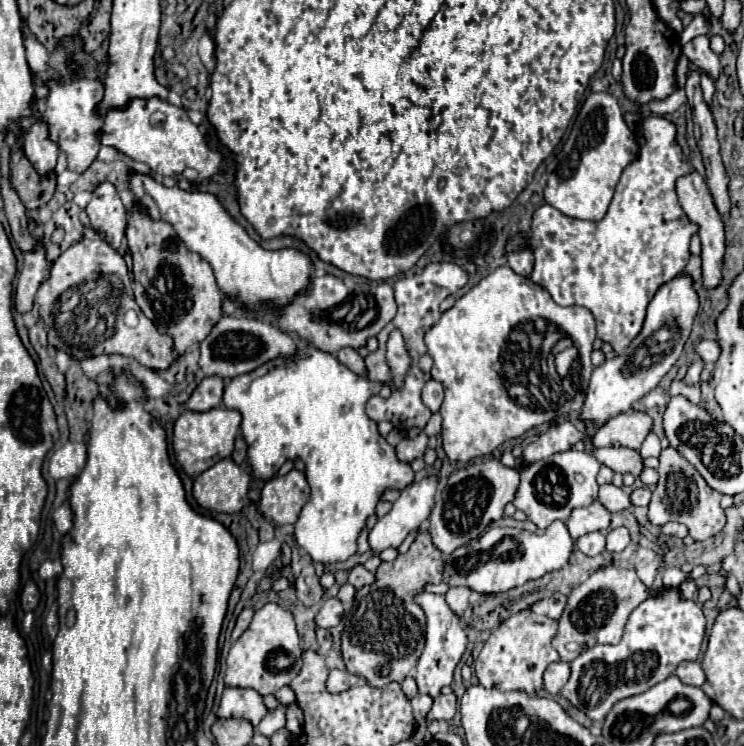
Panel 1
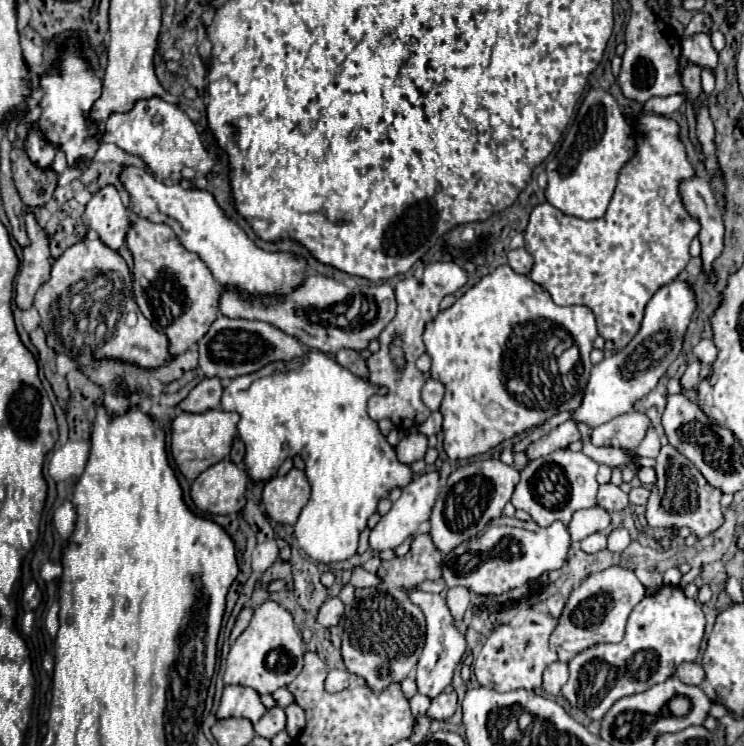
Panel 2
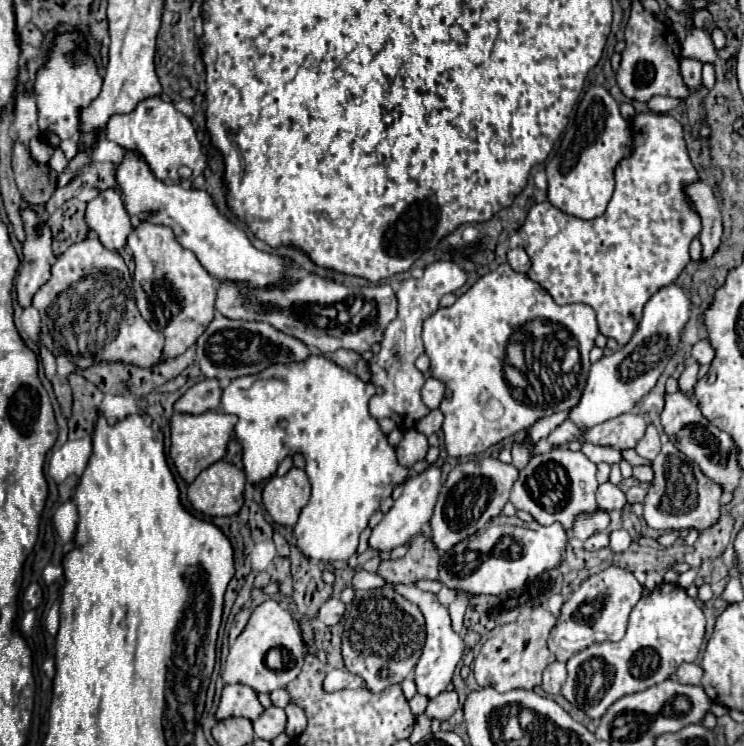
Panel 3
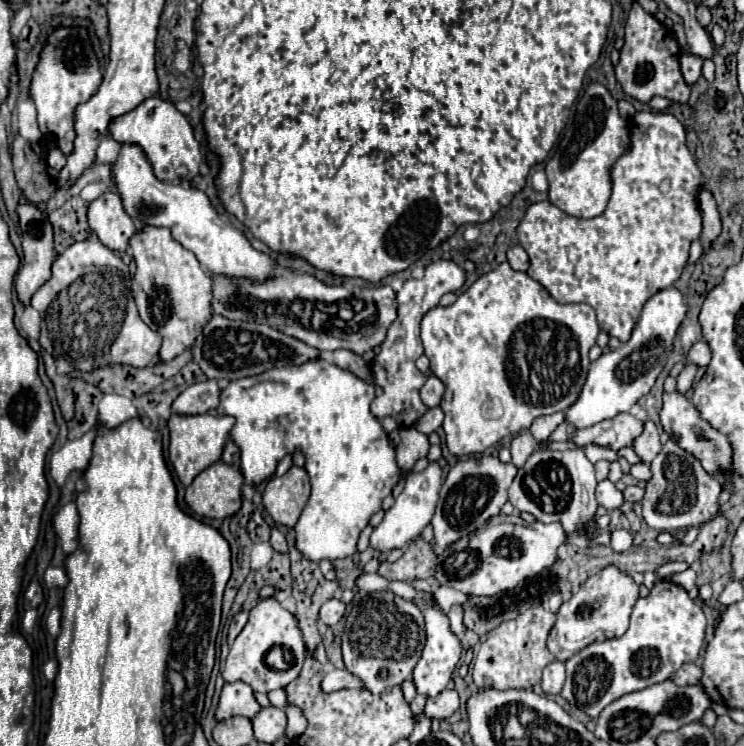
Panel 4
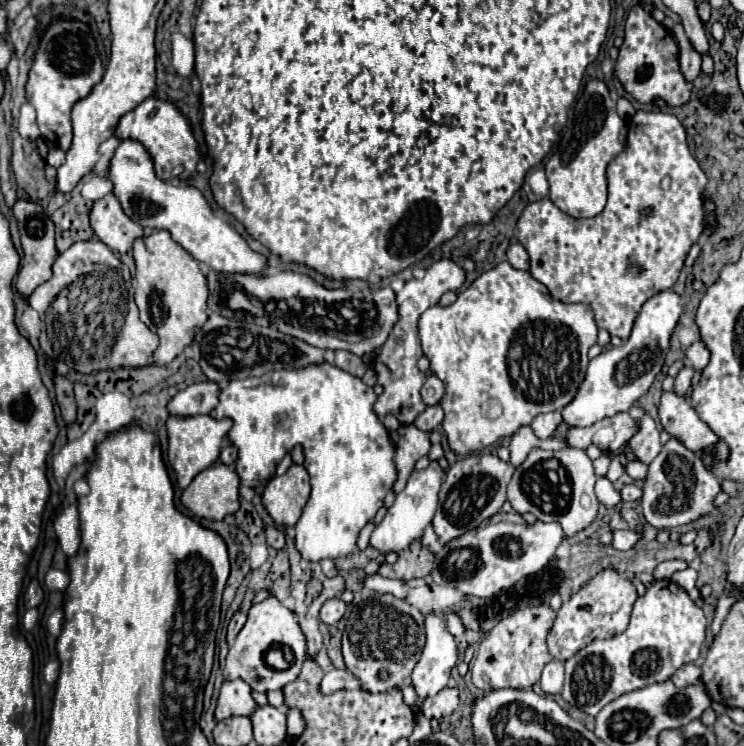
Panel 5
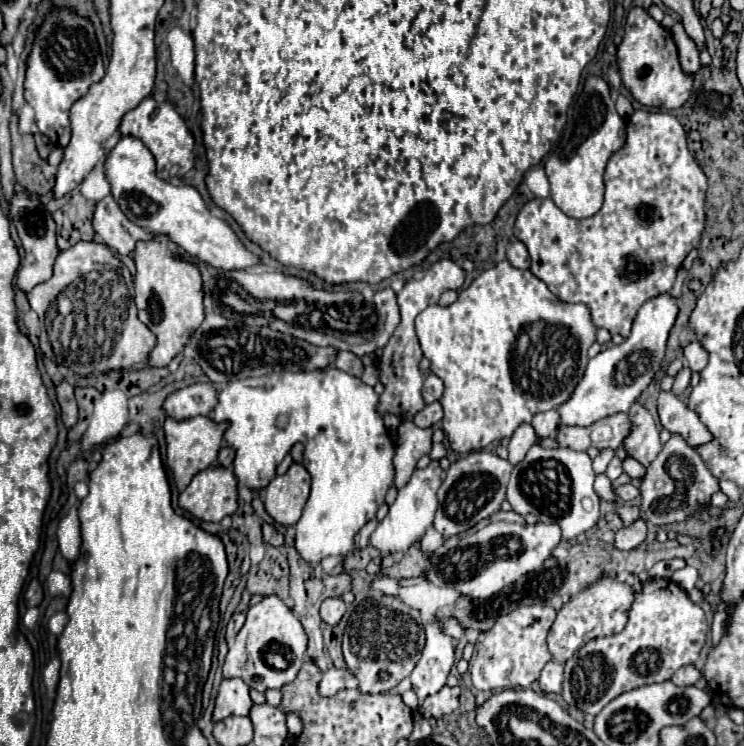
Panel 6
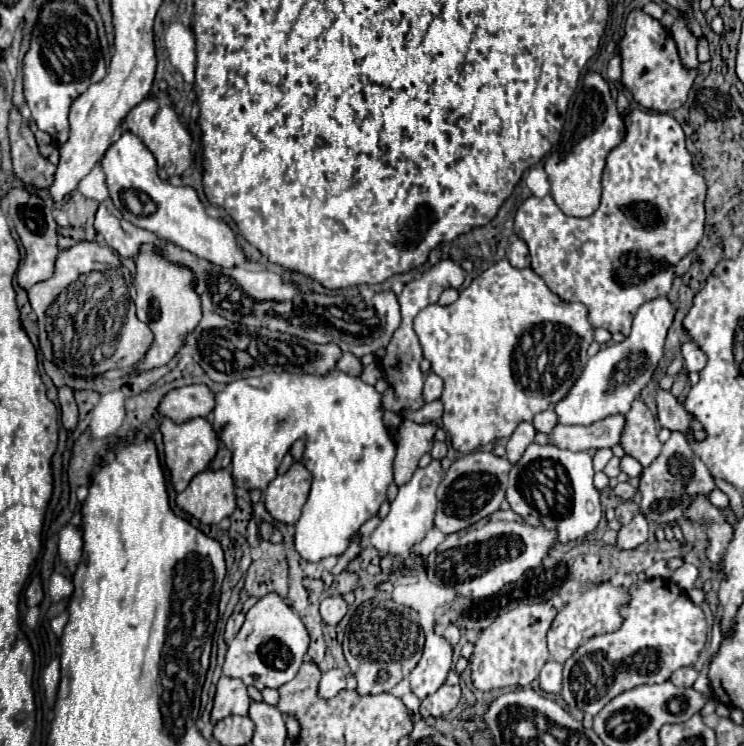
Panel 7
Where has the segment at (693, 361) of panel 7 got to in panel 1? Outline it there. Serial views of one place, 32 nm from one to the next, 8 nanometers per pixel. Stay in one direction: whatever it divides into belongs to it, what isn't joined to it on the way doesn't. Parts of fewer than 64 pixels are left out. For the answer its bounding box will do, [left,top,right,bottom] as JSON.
[696,340,720,362]

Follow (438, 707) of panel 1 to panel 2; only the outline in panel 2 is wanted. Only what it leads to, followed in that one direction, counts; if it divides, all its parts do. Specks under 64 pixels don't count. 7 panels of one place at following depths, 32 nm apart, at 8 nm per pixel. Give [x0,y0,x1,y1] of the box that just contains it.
[428,692,458,720]

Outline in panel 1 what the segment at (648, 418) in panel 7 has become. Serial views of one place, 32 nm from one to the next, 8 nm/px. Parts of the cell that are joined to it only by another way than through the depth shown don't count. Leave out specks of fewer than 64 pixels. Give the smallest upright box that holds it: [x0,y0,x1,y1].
[640,432,662,458]

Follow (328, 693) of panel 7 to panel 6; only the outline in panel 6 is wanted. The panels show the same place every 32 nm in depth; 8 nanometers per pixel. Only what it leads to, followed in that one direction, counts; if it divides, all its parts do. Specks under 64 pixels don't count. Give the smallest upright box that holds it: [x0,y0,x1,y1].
[320,668,346,696]

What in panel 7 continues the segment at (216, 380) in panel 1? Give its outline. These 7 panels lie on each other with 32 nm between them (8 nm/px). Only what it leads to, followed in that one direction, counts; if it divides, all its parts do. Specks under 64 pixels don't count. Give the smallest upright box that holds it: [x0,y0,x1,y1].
[160,384,216,422]

